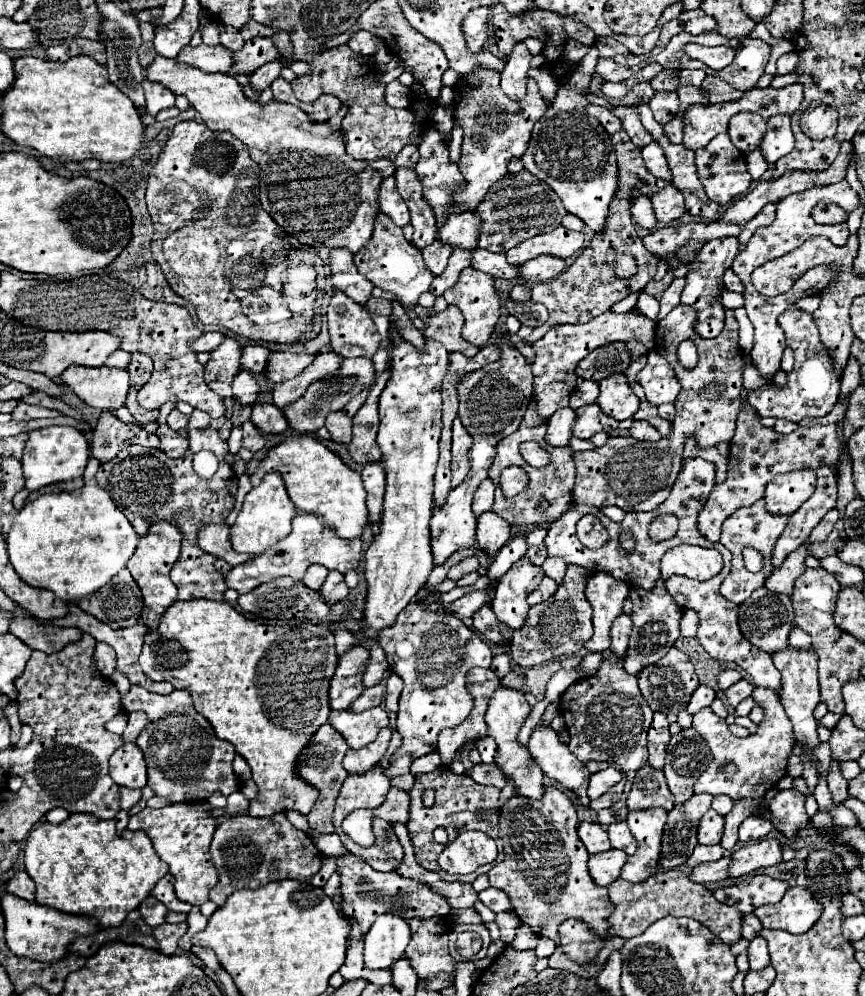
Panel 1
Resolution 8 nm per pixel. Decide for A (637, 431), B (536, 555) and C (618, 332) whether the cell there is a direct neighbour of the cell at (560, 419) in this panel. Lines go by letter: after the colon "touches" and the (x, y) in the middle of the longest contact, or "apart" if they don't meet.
A: apart
B: apart
C: touches (557, 411)

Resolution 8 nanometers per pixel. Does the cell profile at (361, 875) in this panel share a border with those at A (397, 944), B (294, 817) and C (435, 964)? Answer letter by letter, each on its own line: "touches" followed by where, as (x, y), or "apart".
A: touches (386, 913)
B: apart
C: touches (427, 918)

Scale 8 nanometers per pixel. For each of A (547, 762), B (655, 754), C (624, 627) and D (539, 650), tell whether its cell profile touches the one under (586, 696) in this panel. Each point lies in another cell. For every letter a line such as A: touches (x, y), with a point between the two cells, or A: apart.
A: touches (575, 756)
B: touches (647, 737)
C: touches (616, 654)
D: apart

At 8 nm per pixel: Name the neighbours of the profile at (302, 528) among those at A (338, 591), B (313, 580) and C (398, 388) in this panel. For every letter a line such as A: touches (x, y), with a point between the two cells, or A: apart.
A: touches (337, 571)
B: touches (311, 565)
C: touches (363, 556)

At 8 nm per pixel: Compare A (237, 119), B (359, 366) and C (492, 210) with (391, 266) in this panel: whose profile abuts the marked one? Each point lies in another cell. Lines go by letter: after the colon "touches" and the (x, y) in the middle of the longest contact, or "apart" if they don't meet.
A: touches (371, 233)
B: apart
C: apart

